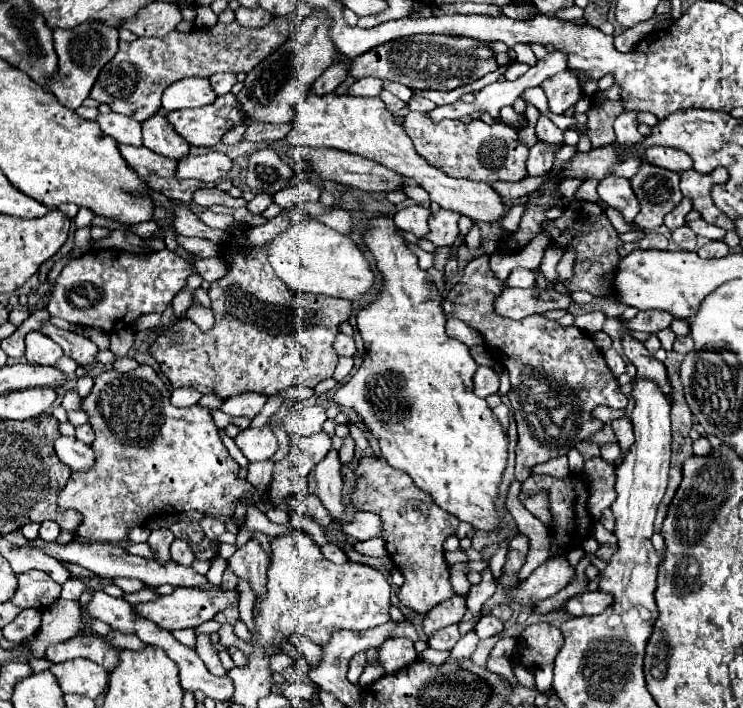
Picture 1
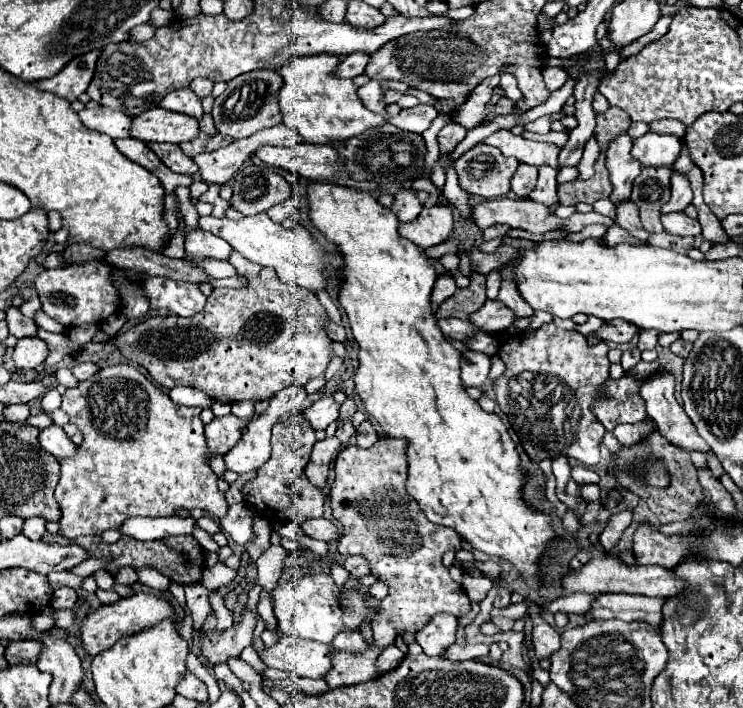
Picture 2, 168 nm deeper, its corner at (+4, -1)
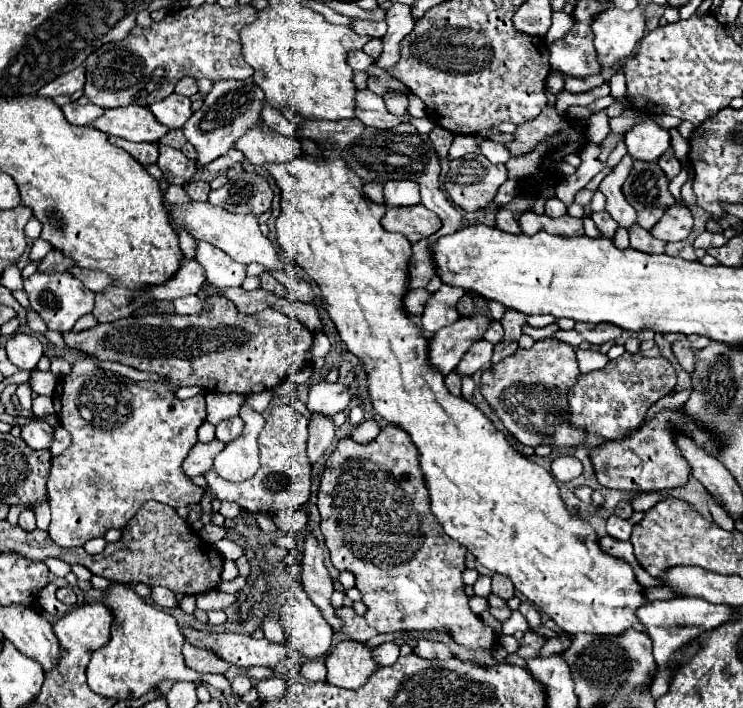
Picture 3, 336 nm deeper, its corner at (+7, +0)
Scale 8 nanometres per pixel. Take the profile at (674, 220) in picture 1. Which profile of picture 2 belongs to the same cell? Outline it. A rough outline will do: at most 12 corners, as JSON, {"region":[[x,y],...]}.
{"region":[[673,170],[671,200],[663,214],[685,210],[693,192],[683,174]]}

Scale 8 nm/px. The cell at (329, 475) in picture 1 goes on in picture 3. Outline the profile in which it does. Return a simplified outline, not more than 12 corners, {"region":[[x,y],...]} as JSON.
{"region":[[312,415],[308,459],[314,465],[334,441],[330,417]]}

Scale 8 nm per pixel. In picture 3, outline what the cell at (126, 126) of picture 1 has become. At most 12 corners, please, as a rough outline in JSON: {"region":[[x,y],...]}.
{"region":[[88,103],[62,107],[72,125],[92,125],[104,109]]}

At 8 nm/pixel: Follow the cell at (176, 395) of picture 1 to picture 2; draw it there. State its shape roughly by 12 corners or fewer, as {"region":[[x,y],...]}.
{"region":[[187,386],[171,388],[171,400],[185,406],[209,408],[211,398]]}

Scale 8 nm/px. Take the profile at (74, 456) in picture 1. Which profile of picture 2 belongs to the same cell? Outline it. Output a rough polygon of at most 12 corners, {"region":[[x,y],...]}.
{"region":[[55,424],[41,430],[39,444],[57,460],[77,446]]}

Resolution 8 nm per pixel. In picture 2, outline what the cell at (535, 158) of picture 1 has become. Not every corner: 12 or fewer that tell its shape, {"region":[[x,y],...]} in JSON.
{"region":[[521,164],[511,192],[527,198],[535,190],[537,166]]}

